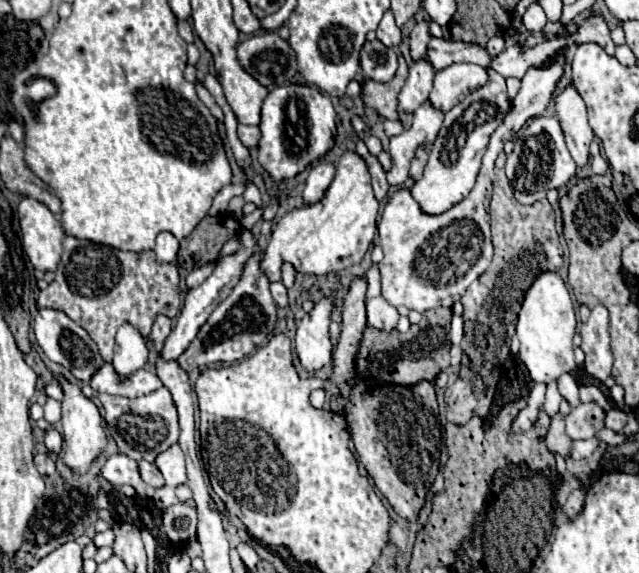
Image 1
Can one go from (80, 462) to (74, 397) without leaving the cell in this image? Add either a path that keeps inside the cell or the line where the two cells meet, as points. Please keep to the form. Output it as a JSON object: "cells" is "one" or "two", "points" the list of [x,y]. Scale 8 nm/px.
{"cells":"one","points":[[79,430]]}

